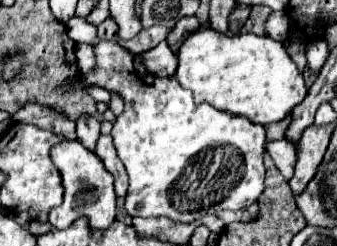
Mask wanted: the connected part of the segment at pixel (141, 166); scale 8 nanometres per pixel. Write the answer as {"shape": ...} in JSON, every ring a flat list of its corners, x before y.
{"shape":[[74,16,66,22,66,26,70,38,76,38,76,42,92,44,94,48,96,66,88,74,84,74,82,80,89,86,102,86,110,92,116,92,124,100,124,112,118,116,112,128,112,138,118,156,130,176,130,188,126,196,126,212,130,216,144,216,144,218,168,216,170,220,176,222,194,222,204,214,212,214,218,210,246,208,260,198,264,190,264,174,266,174,264,126,252,124,244,116,230,116,226,112,220,112,206,102,194,104,192,92,184,90,174,76,144,78,143,75,152,75,152,73,146,72,142,56,130,54,118,42,98,38,96,28,86,20]]}

